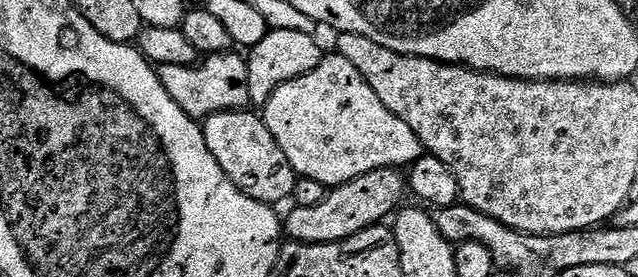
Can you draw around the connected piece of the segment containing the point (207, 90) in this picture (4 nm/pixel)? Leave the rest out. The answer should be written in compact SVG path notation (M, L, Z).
M237 53L212 54L201 65L164 64L157 67L158 79L164 84L164 92L195 120L205 120L225 110L245 110L250 106L248 64L246 58Z

